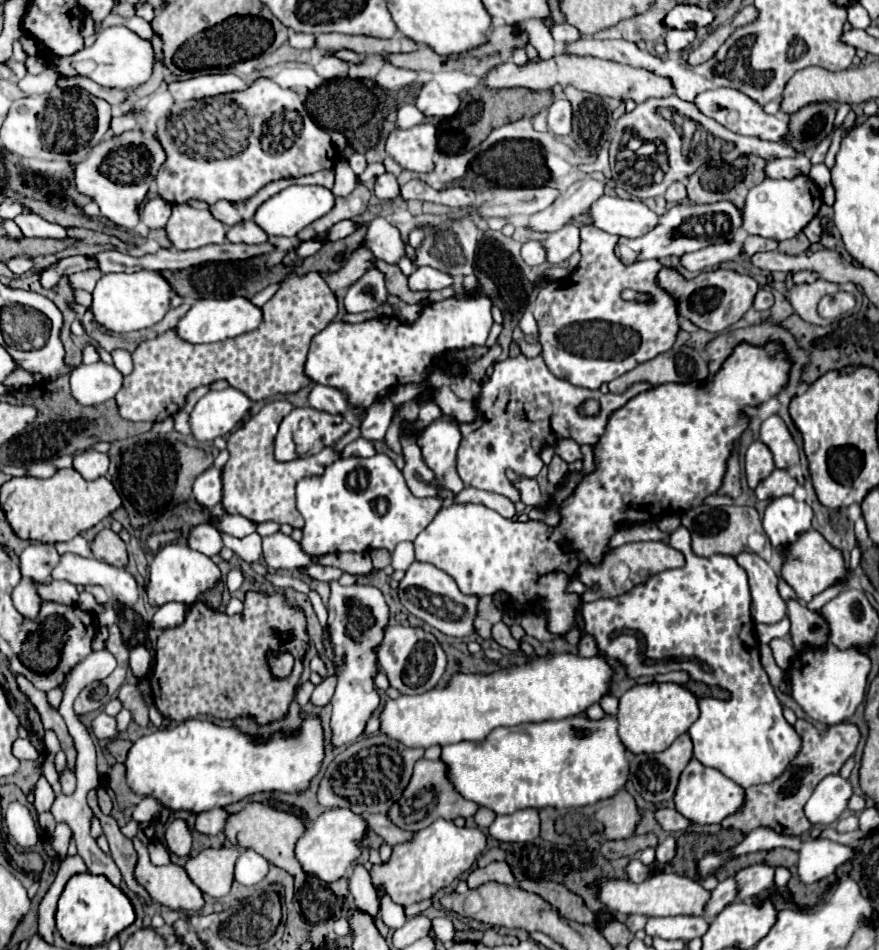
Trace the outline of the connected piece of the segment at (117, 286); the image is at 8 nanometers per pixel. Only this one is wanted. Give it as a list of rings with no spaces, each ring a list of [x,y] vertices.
[[[140,270],[132,274],[104,274],[98,280],[92,296],[94,302],[90,310],[100,326],[110,332],[132,332],[150,328],[164,318],[164,314],[170,310],[172,286],[160,272],[152,270]]]

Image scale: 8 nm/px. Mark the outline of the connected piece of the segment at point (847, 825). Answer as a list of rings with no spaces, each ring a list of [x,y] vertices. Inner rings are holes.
[[[850,814],[846,818],[840,818],[838,824],[836,824],[836,830],[842,834],[842,832],[852,832],[858,828],[858,816],[856,814]]]

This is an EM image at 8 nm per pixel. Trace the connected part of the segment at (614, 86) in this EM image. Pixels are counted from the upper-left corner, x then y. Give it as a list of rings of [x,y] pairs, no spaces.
[[[556,54],[550,60],[540,60],[538,64],[526,64],[524,68],[518,68],[514,62],[506,62],[498,68],[494,68],[486,78],[484,84],[490,88],[528,88],[528,90],[548,90],[554,84],[560,86],[574,86],[584,92],[592,92],[596,96],[610,96],[618,98],[622,102],[634,100],[636,104],[642,104],[650,98],[664,98],[676,94],[676,88],[672,88],[672,80],[664,80],[664,76],[656,76],[656,72],[648,72],[644,68],[632,68],[628,64],[616,64],[612,60],[602,58],[578,58],[578,56],[566,56]]]

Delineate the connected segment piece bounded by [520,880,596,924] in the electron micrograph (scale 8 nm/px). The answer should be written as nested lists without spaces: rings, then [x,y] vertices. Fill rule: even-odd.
[[[524,880],[520,886],[528,892],[534,892],[534,894],[542,896],[564,918],[584,922],[584,924],[596,924],[596,916],[584,906],[582,898],[572,894],[566,886],[556,884],[556,882],[532,882],[532,880]]]

